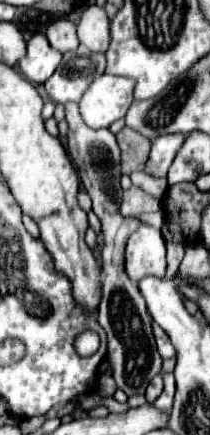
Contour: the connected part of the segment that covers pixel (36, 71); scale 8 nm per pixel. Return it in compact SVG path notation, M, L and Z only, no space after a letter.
M33 35L27 41L27 55L19 63L19 71L33 83L45 83L59 67L61 53L55 51L45 35Z

